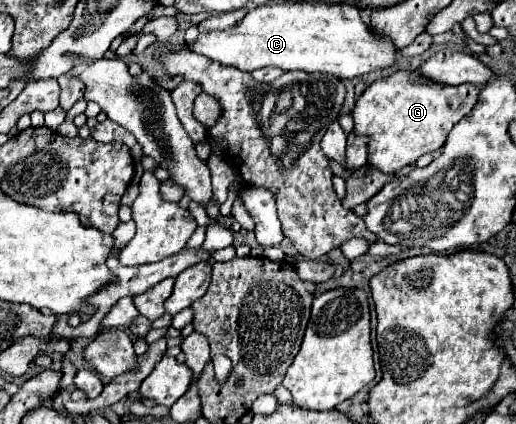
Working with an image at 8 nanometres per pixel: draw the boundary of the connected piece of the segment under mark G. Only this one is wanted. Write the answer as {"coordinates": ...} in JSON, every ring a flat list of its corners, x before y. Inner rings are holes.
{"coordinates":[[396,72,388,78,372,82,356,100,352,118,354,134,368,138,368,164,380,172,398,172,414,164,422,154,444,146,448,132,478,102,482,86,460,84,442,86,426,80,418,72]]}

